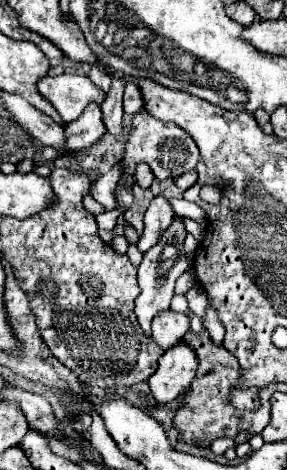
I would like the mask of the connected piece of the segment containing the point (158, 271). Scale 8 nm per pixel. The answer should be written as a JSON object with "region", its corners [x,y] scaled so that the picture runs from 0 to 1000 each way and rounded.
{"region":[[[606,468],[592,477],[592,485],[557,502],[551,519],[537,528],[523,528],[488,566],[481,566],[481,609],[488,609],[488,626],[474,634],[474,677],[502,702],[502,711],[523,719],[523,689],[537,681],[537,672],[551,672],[557,664],[571,660],[592,660],[592,638],[606,630],[606,600],[620,596],[620,587],[634,579],[648,579],[662,570],[662,557],[648,553],[648,540],[641,540],[641,506],[648,506],[648,489],[641,489],[641,477]]]}

